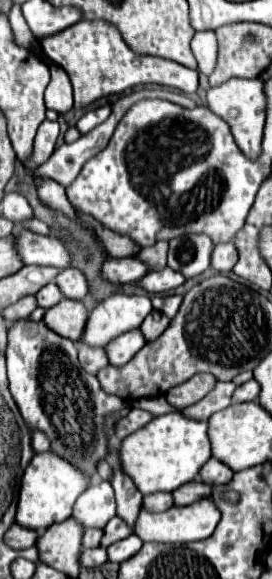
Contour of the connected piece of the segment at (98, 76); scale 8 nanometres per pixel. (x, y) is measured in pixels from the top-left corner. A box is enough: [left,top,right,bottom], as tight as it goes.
[41,20,199,108]

